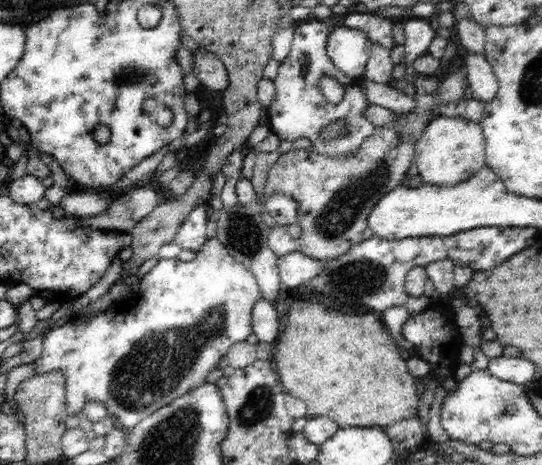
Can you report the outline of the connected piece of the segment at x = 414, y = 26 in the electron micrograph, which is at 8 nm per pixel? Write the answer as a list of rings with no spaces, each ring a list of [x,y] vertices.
[[[412,16],[405,24],[406,53],[402,59],[404,65],[413,65],[418,56],[428,55],[428,46],[438,34],[432,29],[430,19]]]

